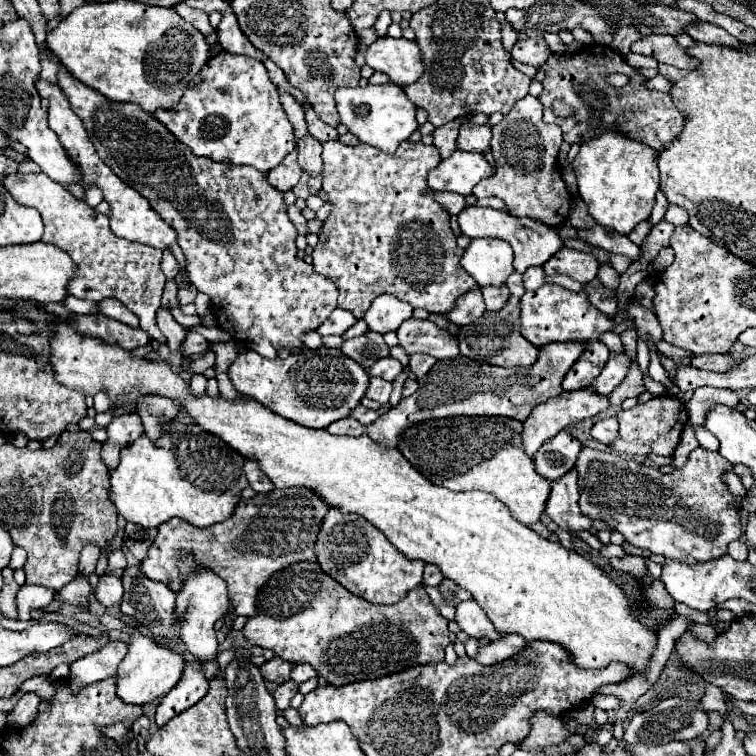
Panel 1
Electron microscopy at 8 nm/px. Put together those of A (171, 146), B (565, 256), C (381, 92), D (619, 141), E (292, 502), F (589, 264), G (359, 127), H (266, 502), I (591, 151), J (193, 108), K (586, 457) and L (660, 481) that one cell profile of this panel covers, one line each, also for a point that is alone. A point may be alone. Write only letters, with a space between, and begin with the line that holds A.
A
B F
C G
D I
E H
J
K L

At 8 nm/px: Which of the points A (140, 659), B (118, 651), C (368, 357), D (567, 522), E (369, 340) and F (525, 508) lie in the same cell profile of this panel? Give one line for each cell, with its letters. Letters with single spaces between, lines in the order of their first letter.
A
B
C E
D
F

